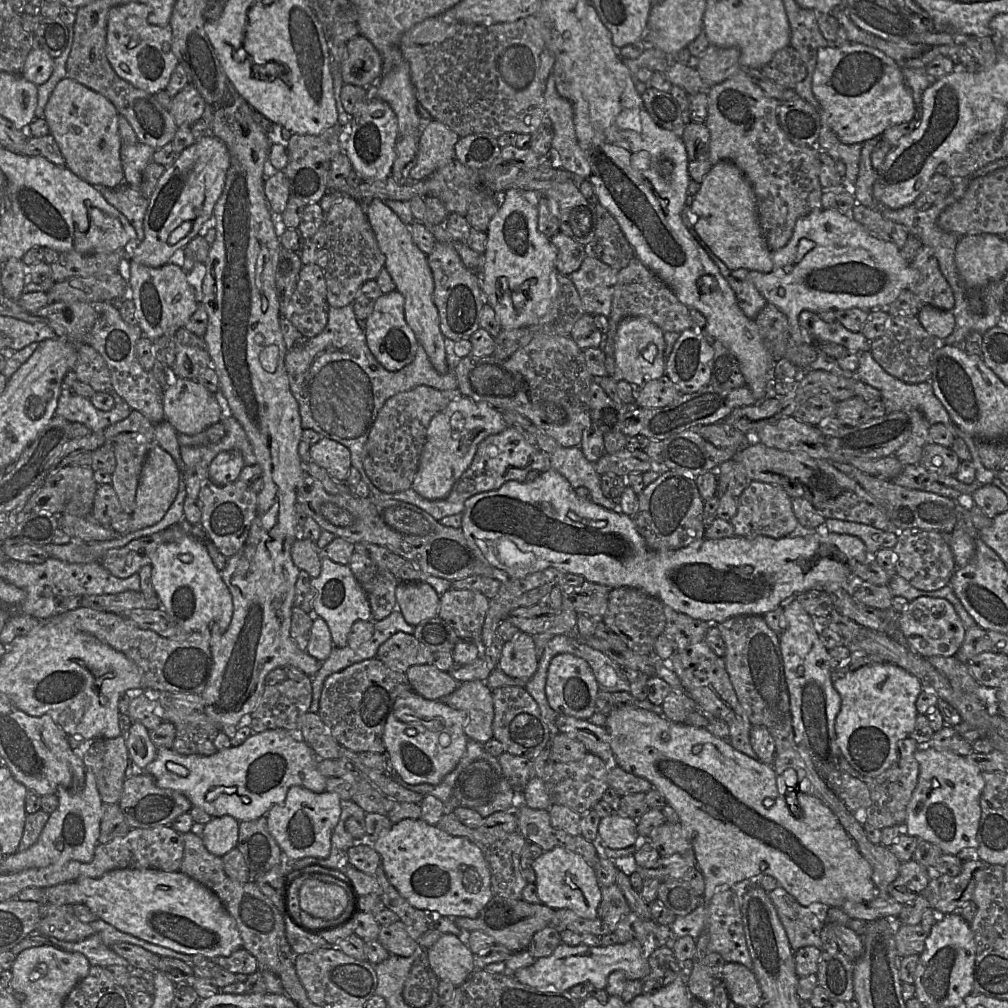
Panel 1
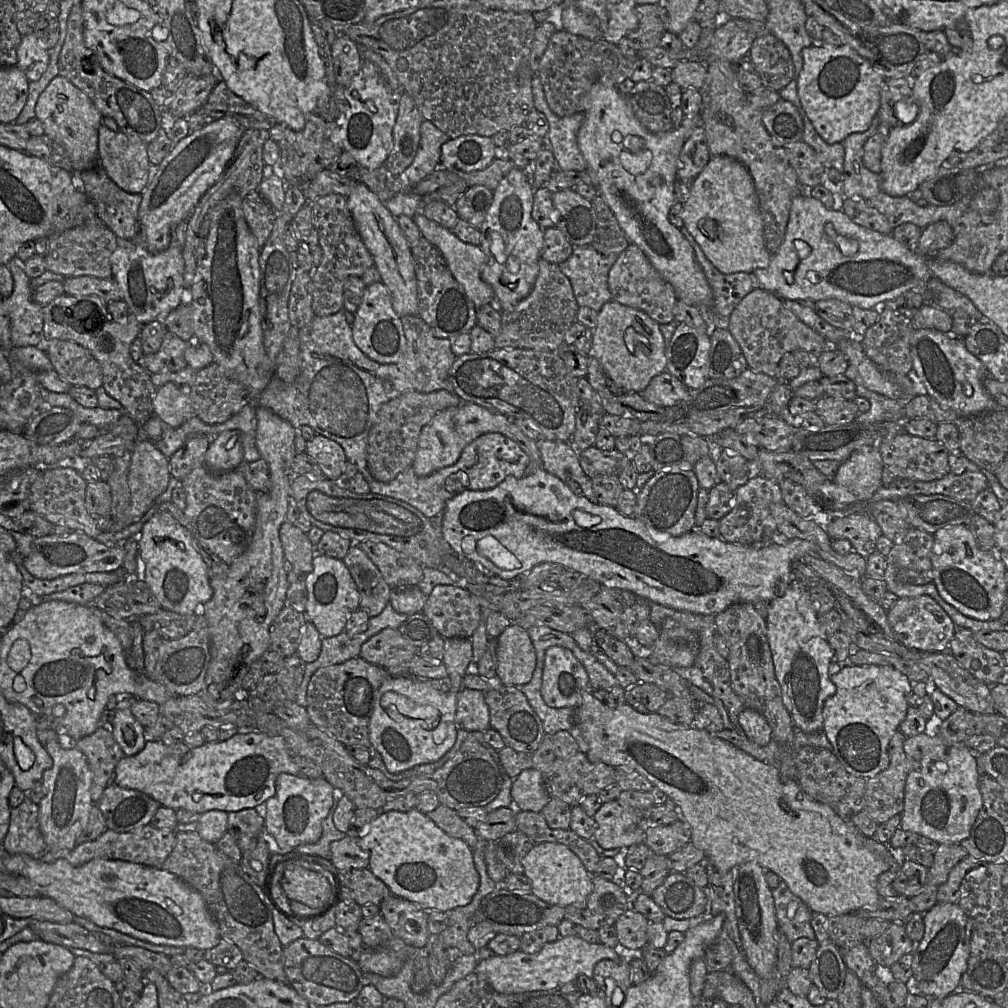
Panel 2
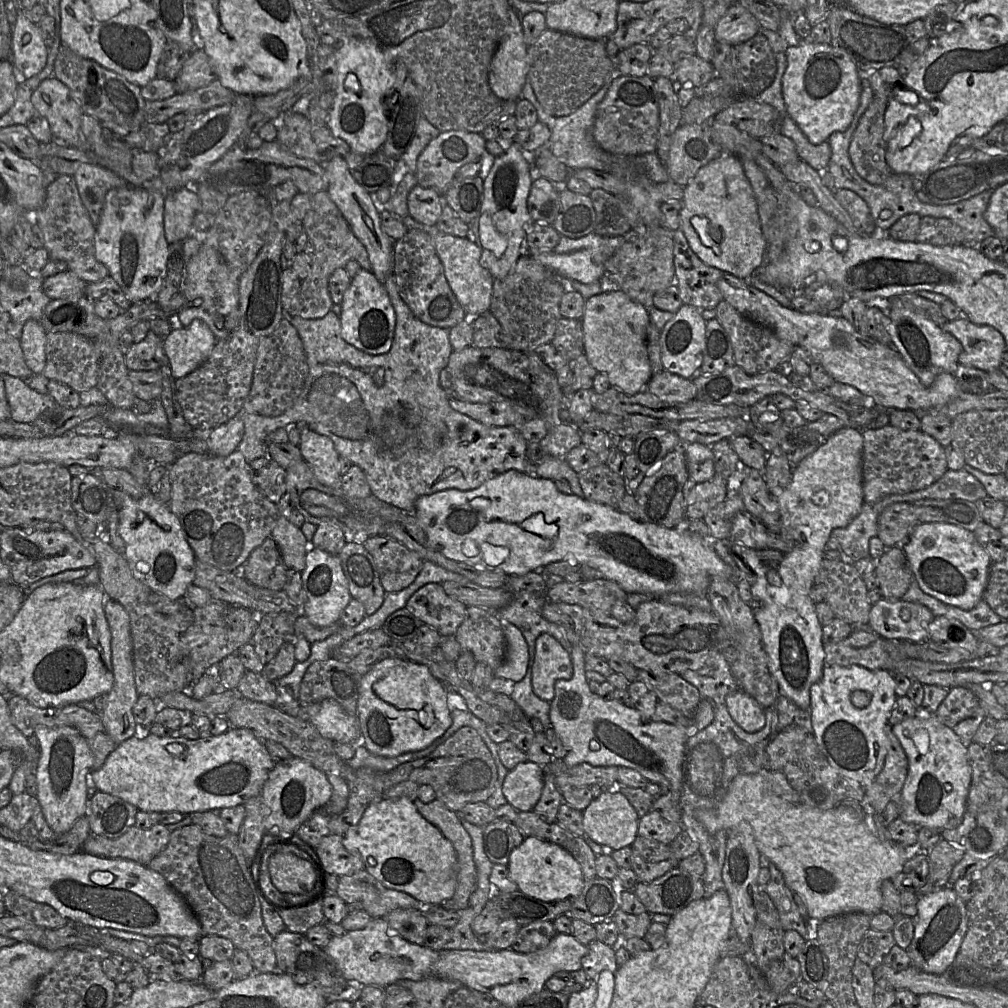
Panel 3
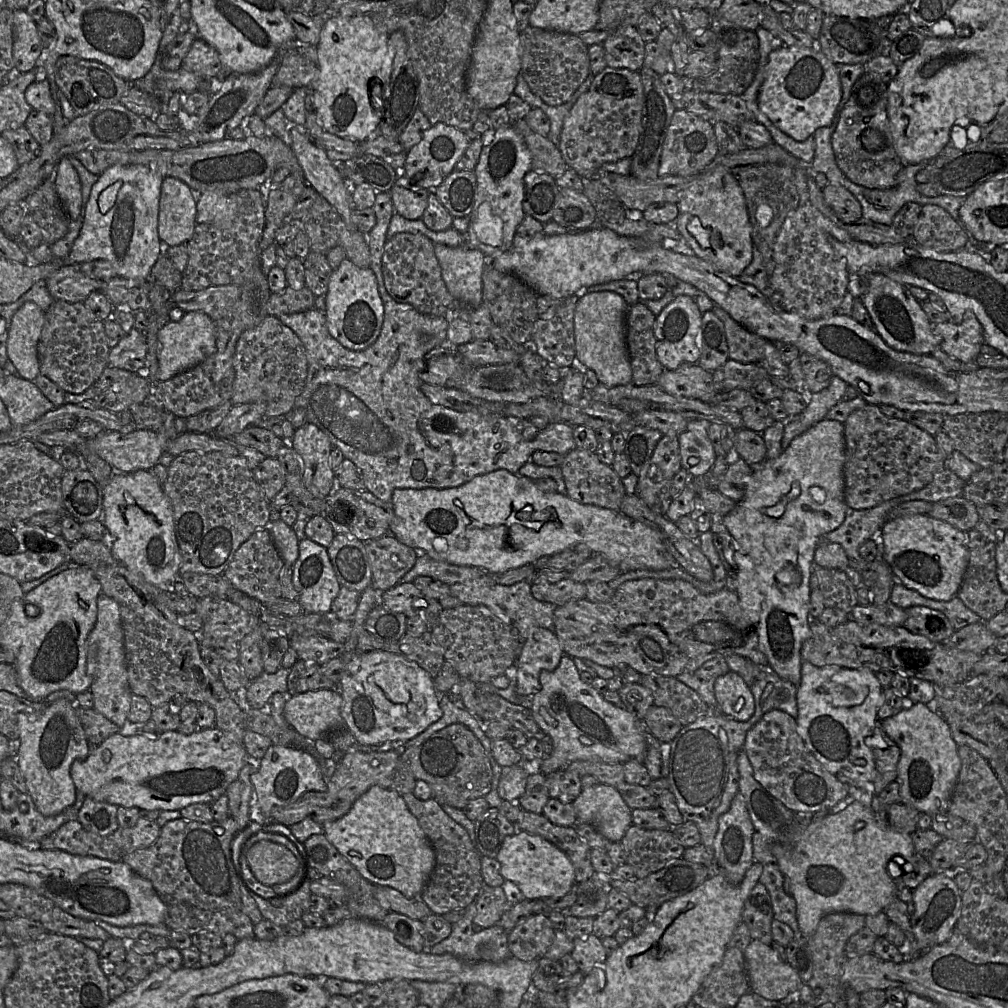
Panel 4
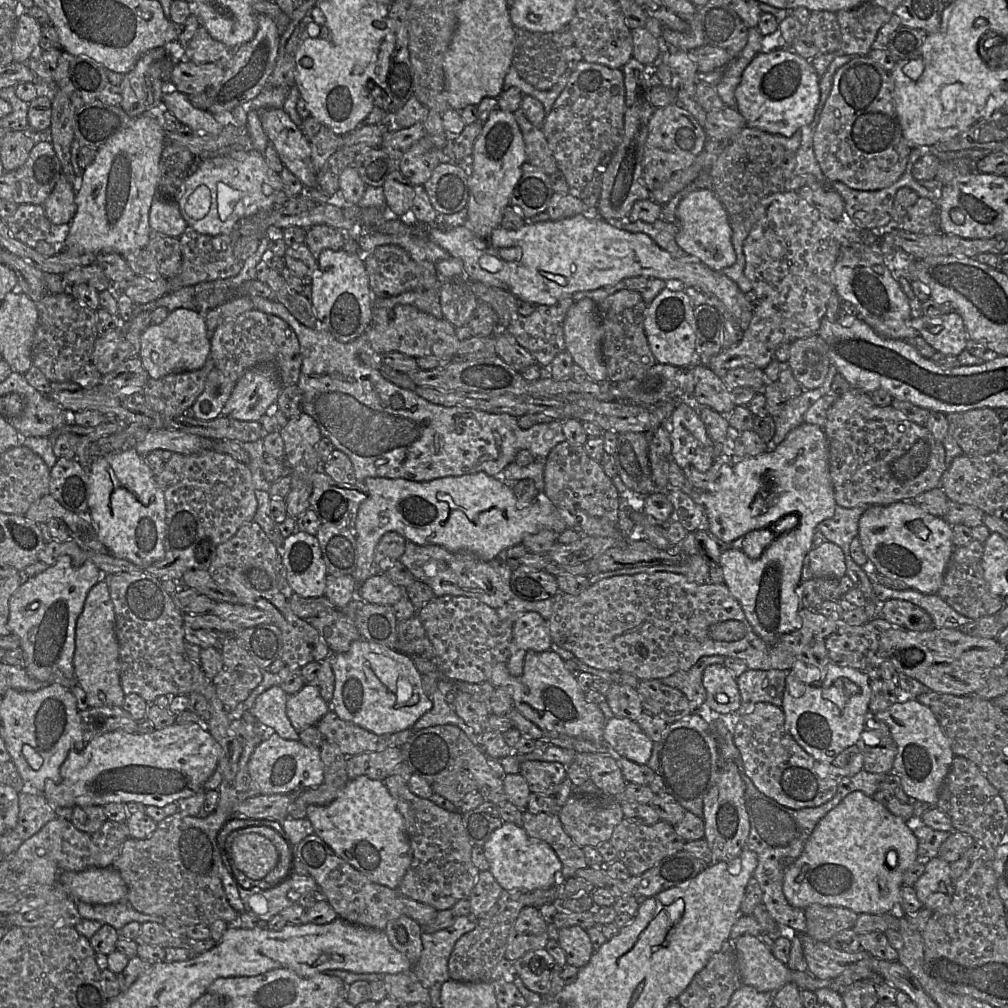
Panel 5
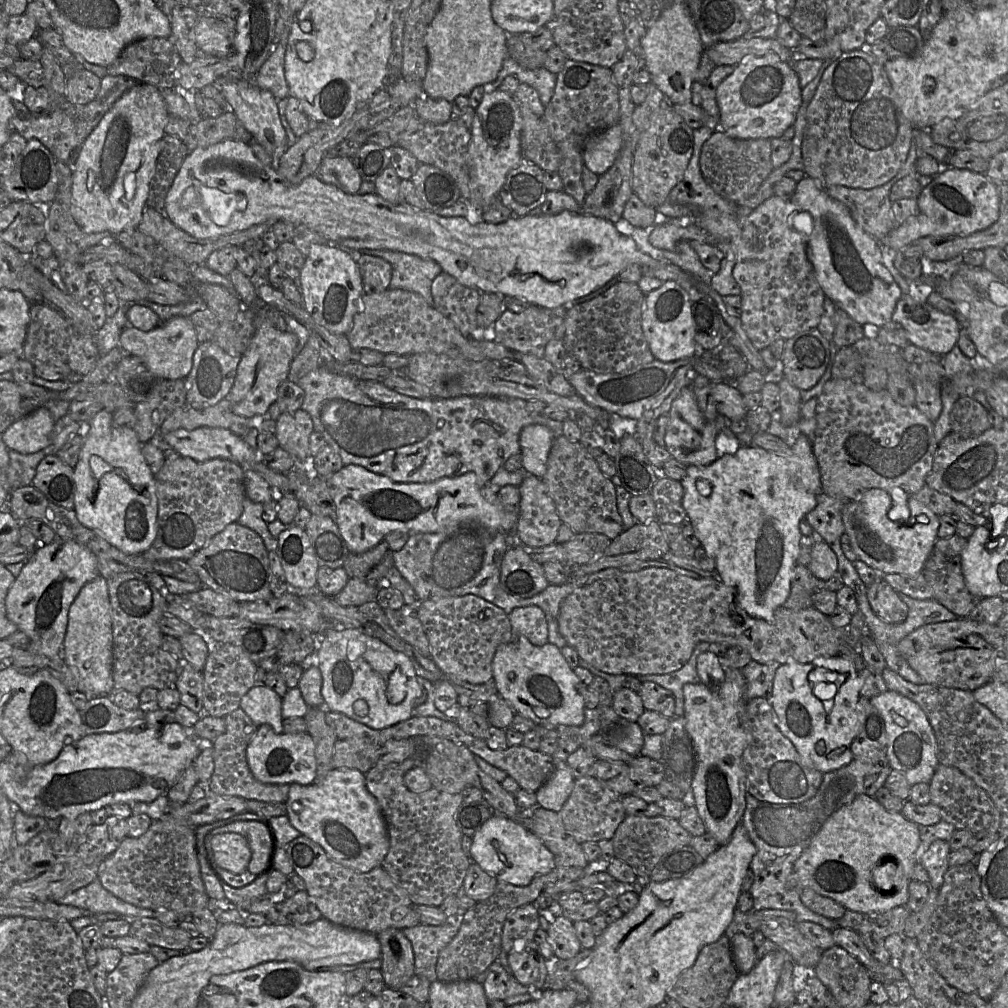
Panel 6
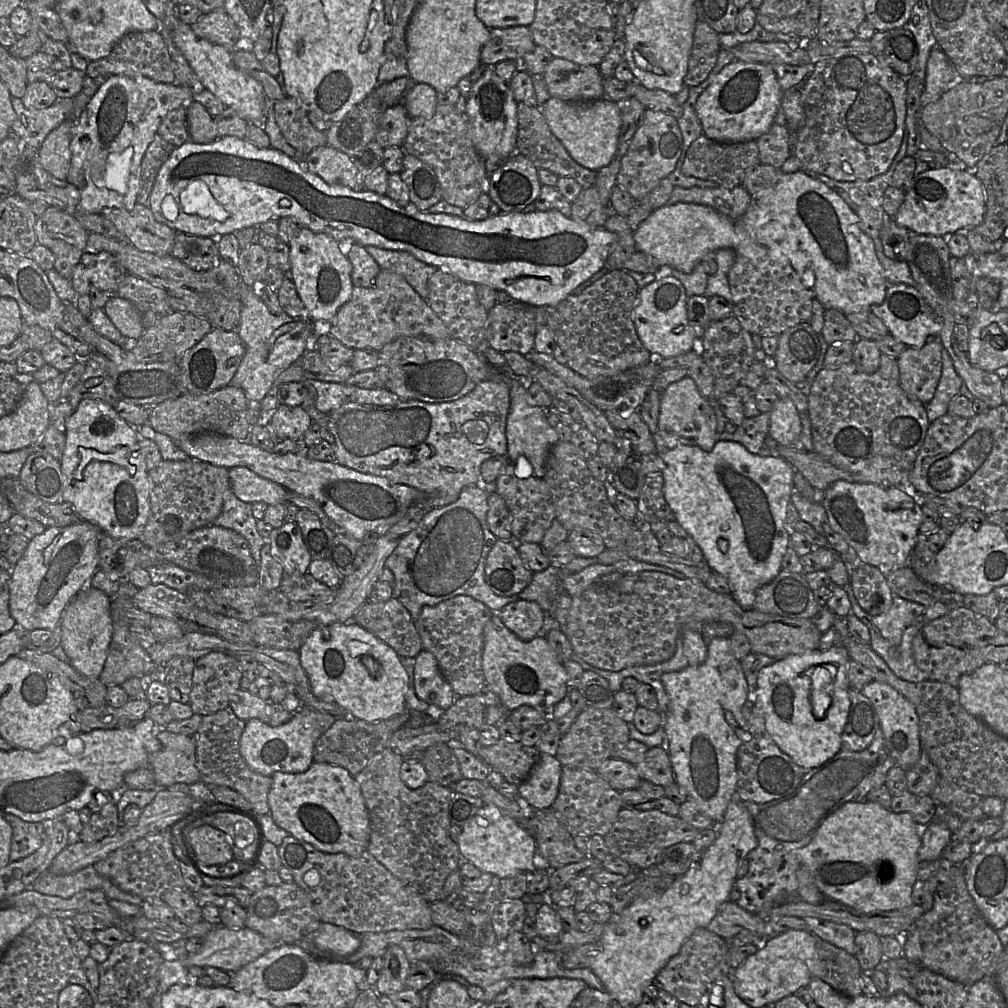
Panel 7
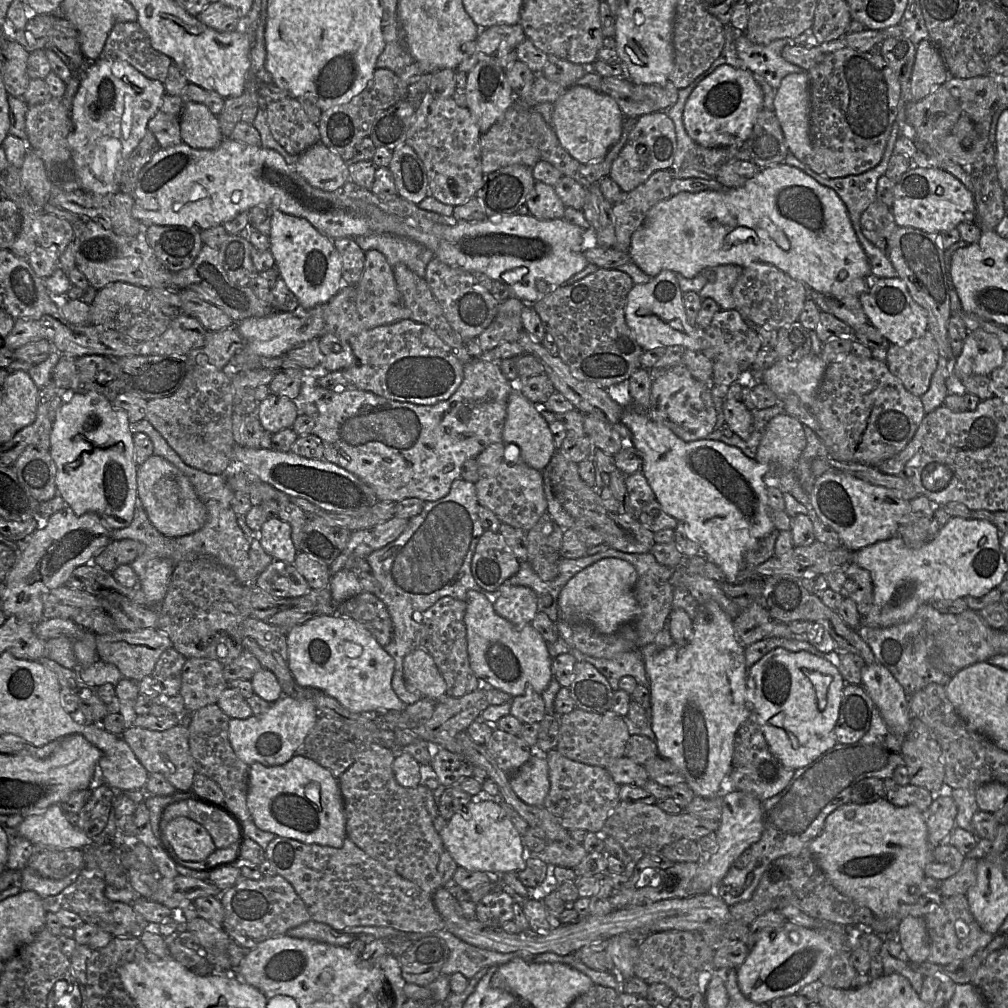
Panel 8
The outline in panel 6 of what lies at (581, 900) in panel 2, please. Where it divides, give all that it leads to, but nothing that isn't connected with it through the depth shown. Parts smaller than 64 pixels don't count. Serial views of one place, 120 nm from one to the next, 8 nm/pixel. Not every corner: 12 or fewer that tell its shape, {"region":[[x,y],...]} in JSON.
{"region":[[496,811],[470,853],[497,881],[527,886],[556,865],[530,830]]}

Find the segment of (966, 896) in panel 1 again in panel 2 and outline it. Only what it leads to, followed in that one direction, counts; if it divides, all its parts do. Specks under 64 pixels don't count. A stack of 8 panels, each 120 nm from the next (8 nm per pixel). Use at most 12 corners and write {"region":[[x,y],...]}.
{"region":[[967,855],[949,873],[937,903],[957,903],[972,891],[966,874],[986,861]]}

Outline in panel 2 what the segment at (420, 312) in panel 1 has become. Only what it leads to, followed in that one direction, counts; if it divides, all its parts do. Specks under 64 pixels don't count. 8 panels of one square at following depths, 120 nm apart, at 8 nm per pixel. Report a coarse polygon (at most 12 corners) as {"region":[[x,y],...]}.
{"region":[[362,182],[346,197],[400,316],[418,315],[411,247]]}

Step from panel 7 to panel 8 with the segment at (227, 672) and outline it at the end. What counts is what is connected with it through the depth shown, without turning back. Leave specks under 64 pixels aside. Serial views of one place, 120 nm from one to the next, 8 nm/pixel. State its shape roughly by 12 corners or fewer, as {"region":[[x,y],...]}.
{"region":[[186,658],[179,695],[189,713],[217,704],[224,664]]}

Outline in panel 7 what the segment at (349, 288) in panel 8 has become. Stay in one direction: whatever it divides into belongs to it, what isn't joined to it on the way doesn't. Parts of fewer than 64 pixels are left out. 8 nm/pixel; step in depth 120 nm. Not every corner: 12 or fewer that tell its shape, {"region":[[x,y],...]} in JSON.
{"region":[[405,279],[354,286],[328,334],[377,352],[401,336],[446,339]]}

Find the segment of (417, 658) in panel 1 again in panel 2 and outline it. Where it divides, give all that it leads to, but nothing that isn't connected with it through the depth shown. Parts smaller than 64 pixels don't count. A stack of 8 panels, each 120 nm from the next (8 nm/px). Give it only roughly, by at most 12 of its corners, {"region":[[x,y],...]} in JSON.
{"region":[[387,628],[362,645],[360,658],[384,668],[418,649]]}

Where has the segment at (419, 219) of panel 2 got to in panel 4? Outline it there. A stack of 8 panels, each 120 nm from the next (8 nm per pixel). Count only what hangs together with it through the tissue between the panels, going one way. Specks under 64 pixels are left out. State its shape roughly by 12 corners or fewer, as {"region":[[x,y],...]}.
{"region":[[434,244],[446,287],[458,305],[482,304],[486,256]]}

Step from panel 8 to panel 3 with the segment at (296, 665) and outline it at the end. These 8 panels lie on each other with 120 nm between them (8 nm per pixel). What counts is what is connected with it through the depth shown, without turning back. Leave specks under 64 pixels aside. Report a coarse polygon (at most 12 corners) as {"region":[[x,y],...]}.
{"region":[[397,658],[362,676],[366,748],[396,757],[451,726],[445,685]]}

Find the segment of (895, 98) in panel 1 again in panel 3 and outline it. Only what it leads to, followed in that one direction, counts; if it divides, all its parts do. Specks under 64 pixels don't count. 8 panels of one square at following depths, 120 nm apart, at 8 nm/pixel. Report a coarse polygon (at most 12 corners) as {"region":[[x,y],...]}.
{"region":[[831,44],[786,50],[782,95],[812,144],[851,125],[859,69]]}

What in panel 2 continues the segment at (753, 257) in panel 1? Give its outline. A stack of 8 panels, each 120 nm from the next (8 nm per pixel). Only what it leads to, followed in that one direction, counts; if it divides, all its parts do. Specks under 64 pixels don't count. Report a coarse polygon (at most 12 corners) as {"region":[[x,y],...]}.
{"region":[[727,155],[681,218],[721,273],[769,266],[754,181]]}

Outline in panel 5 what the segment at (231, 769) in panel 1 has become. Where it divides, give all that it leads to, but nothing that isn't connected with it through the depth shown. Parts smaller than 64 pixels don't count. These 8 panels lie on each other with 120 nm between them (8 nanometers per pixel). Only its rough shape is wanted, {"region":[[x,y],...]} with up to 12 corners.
{"region":[[202,724],[113,731],[71,749],[56,807],[164,807],[204,789]]}

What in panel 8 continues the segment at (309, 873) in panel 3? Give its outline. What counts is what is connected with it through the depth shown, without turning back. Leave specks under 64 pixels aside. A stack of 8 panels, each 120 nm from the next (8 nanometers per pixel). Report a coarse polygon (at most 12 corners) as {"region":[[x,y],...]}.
{"region":[[187,817],[163,827],[166,850],[205,861],[216,849],[208,831]]}

